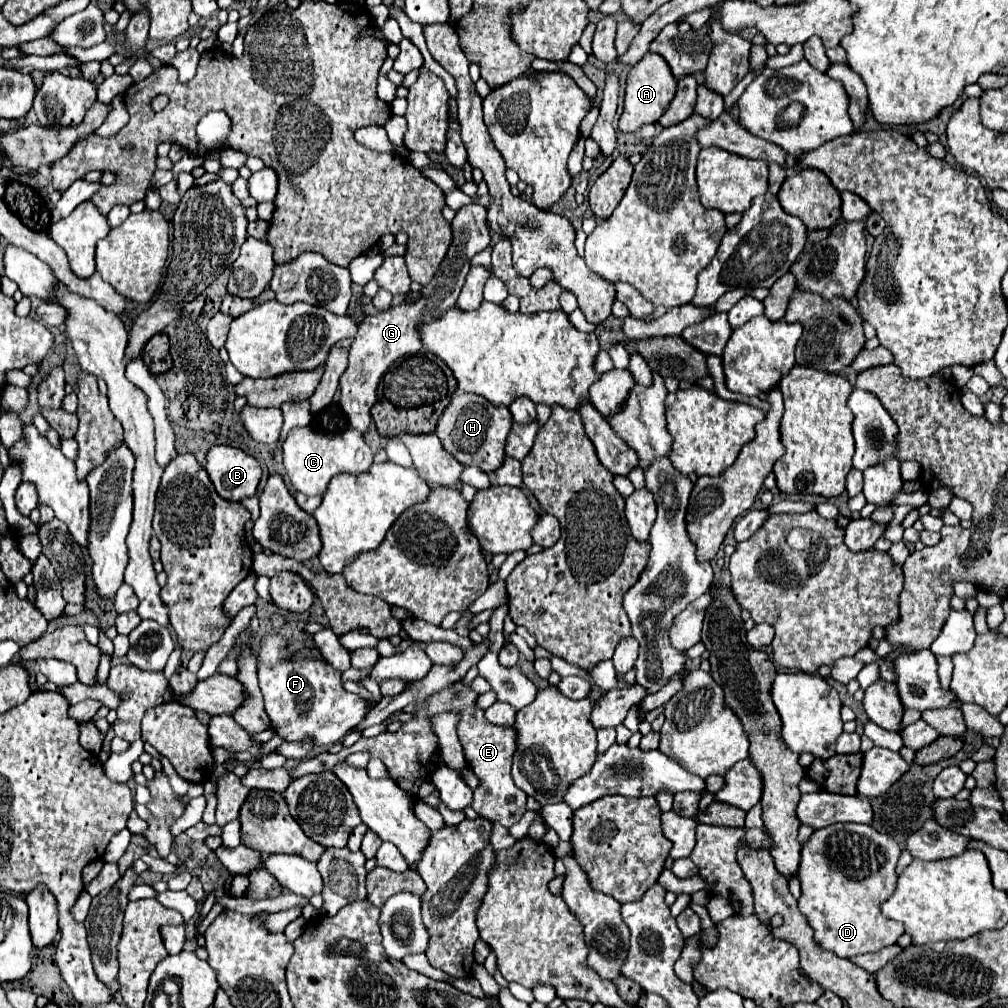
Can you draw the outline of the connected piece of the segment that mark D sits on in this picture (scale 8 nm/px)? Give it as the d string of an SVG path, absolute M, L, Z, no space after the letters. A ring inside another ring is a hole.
M832 824L814 830L808 844L802 846L798 878L802 896L798 910L814 930L814 940L840 958L854 958L868 952L880 952L898 942L904 926L882 916L880 904L896 888L896 864L902 848L868 824Z

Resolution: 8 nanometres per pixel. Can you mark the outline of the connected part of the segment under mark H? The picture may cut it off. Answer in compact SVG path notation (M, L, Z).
M458 394L450 400L444 414L438 420L436 436L442 446L464 466L478 466L484 472L494 472L504 460L506 436L512 428L512 414L506 406L488 404L482 396L476 394Z

